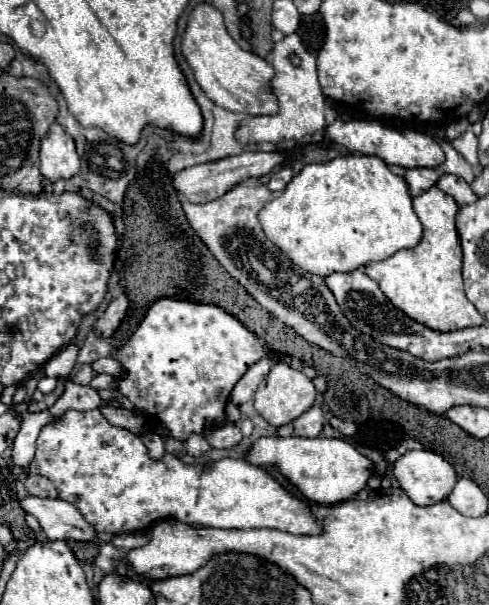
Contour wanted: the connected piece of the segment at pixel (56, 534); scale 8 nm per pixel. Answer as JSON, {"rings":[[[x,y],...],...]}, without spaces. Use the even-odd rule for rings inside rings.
{"rings":[[[26,495],[24,499],[20,499],[20,507],[40,521],[50,541],[56,539],[92,541],[94,537],[94,527],[86,525],[78,509],[74,509],[74,505],[70,505],[68,501]]]}

